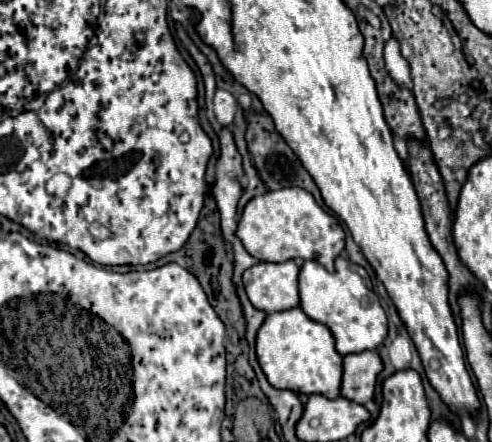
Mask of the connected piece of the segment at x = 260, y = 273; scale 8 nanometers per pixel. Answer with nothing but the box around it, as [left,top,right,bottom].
[242,260,298,314]

